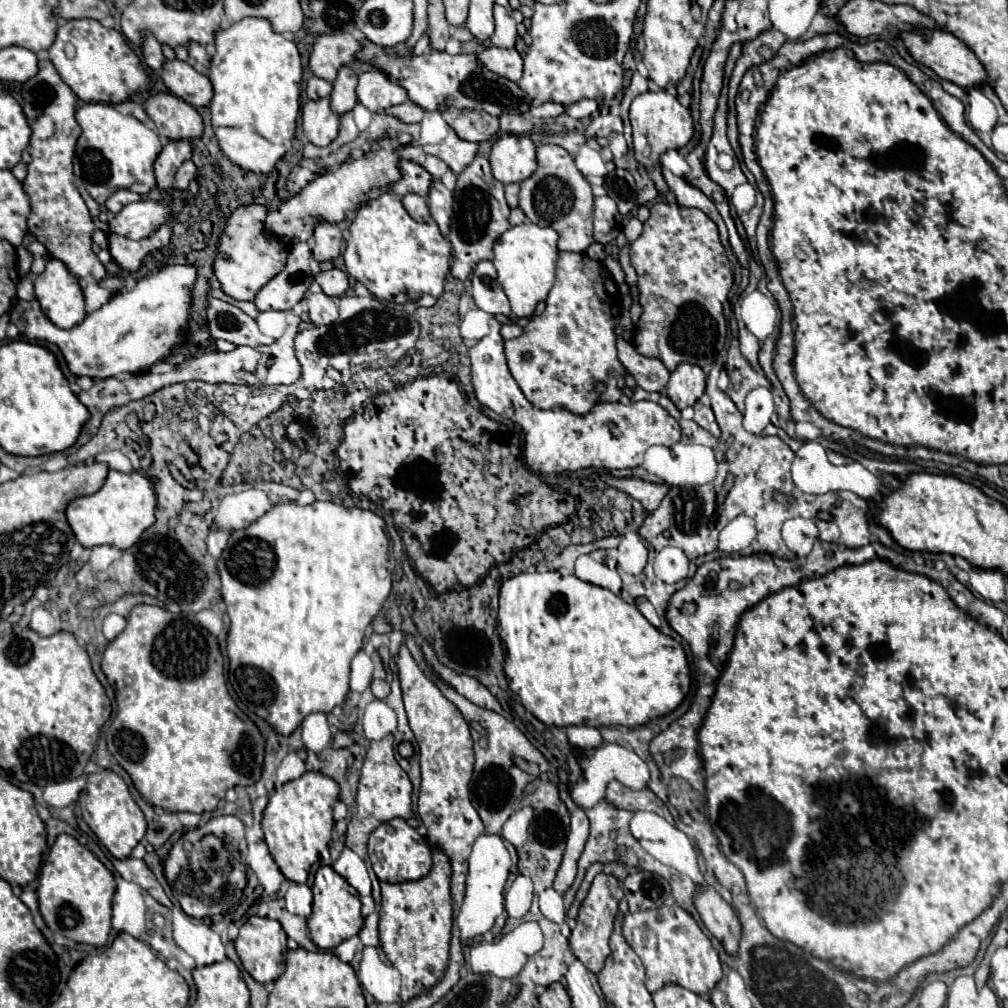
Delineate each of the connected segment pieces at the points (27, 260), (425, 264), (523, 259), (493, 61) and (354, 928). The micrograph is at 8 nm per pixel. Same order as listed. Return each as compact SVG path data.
M17 246L17 262L19 262L19 276L25 278L31 270L31 260L33 256L25 250L25 246Z
M389 190L375 192L367 206L353 216L347 248L343 252L347 274L361 282L375 298L389 302L411 302L421 294L439 298L449 270L451 250L435 222L417 222Z
M533 222L511 226L495 244L495 268L499 282L511 302L511 310L517 318L527 318L533 314L539 300L545 300L553 282L555 282L555 264L557 264L557 232L549 226L537 226Z
M487 48L483 52L477 54L479 60L483 62L483 66L487 66L489 70L497 72L499 76L505 76L509 80L519 80L521 72L523 72L523 58L517 52L517 48Z
M321 866L315 874L313 914L307 918L307 926L309 926L309 932L311 932L311 940L321 950L337 948L343 940L349 940L351 936L359 934L359 930L363 926L359 892L351 884L347 884L331 866Z

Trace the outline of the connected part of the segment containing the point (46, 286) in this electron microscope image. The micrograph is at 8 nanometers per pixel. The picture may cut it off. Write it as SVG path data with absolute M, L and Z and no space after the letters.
M47 260L45 270L35 278L35 296L47 318L59 328L71 328L87 316L83 290L61 260Z

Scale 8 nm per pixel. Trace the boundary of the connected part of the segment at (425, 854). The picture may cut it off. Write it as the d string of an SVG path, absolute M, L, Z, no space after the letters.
M393 818L385 824L381 824L371 836L369 836L369 858L373 864L373 870L379 880L385 882L407 882L407 880L419 880L429 874L431 870L431 848L427 840L407 824L403 818Z

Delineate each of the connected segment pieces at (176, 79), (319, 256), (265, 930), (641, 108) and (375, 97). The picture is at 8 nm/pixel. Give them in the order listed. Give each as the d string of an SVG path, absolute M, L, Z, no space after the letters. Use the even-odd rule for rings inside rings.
M173 60L163 66L163 82L165 86L191 106L209 106L213 98L213 86L211 80L197 70L193 70L187 62Z
M327 222L317 224L313 256L319 264L335 260L341 254L341 228L343 226L345 224L327 224Z
M251 916L241 928L239 936L235 940L237 954L243 962L243 968L259 982L259 984L269 984L275 982L281 972L285 972L285 932L277 920L271 918L259 918Z
M665 90L659 92L645 92L637 96L631 104L631 126L633 126L633 152L635 160L645 166L647 172L651 172L657 164L661 154L667 150L677 150L687 146L687 142L693 138L693 118L685 106L679 104L675 96L671 96Z
M369 70L359 76L357 98L371 112L381 112L383 108L403 104L409 100L405 88L393 84L393 80L385 76L385 72L377 72L377 70Z

